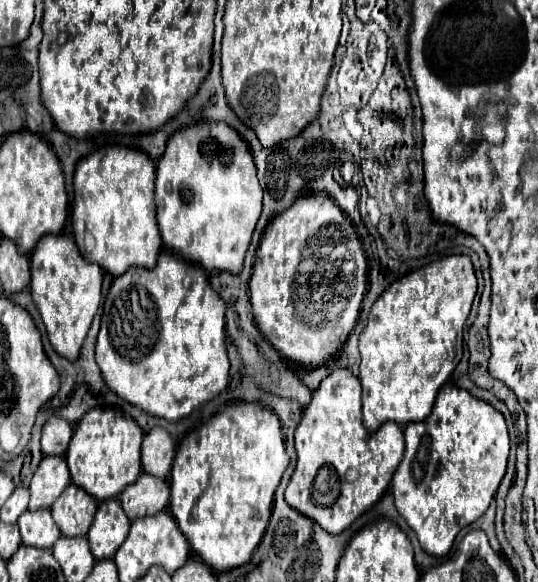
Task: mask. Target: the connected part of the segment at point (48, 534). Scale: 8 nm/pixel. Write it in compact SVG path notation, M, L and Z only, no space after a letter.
M38 509L38 511L24 511L18 517L18 527L22 535L24 545L50 549L54 541L60 537L58 525L54 523L50 509Z

